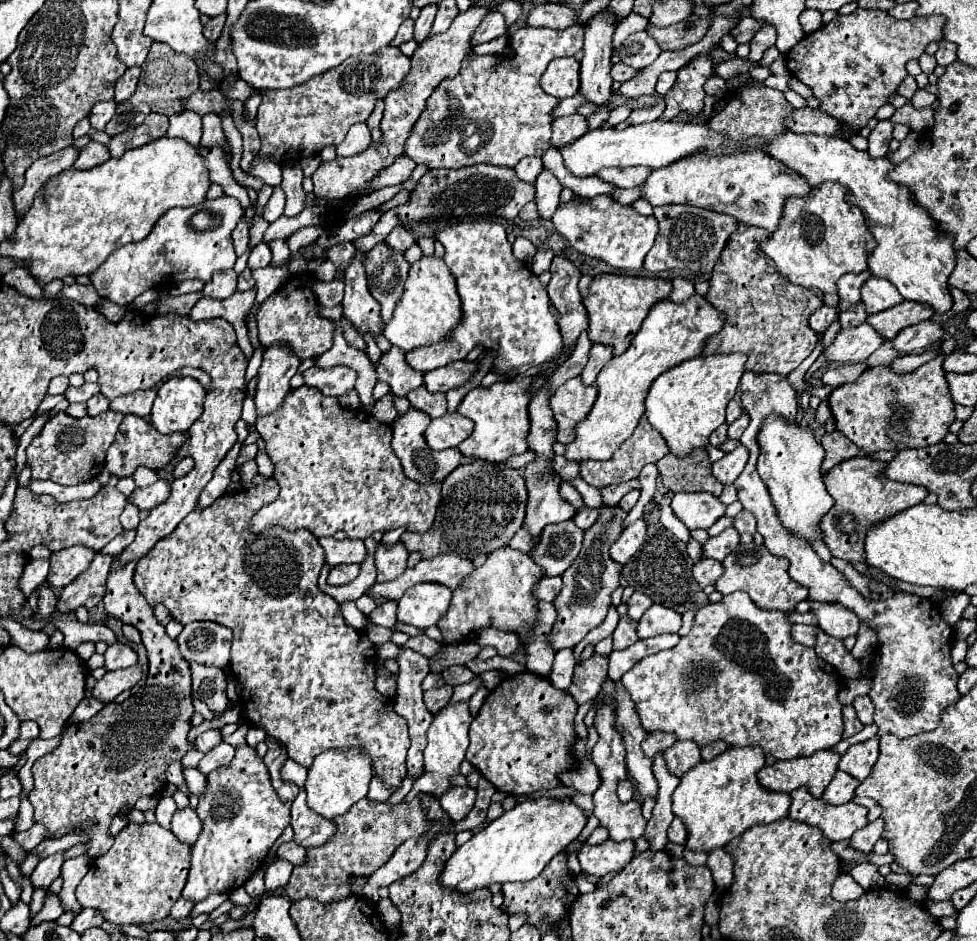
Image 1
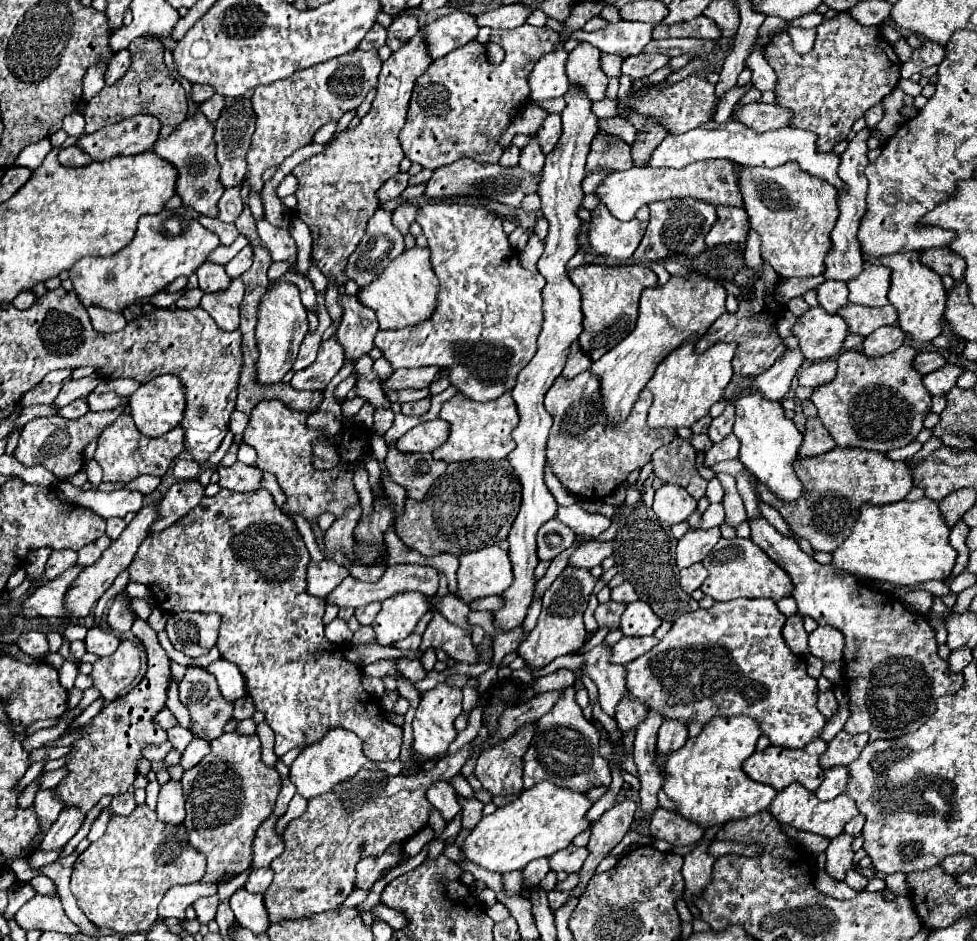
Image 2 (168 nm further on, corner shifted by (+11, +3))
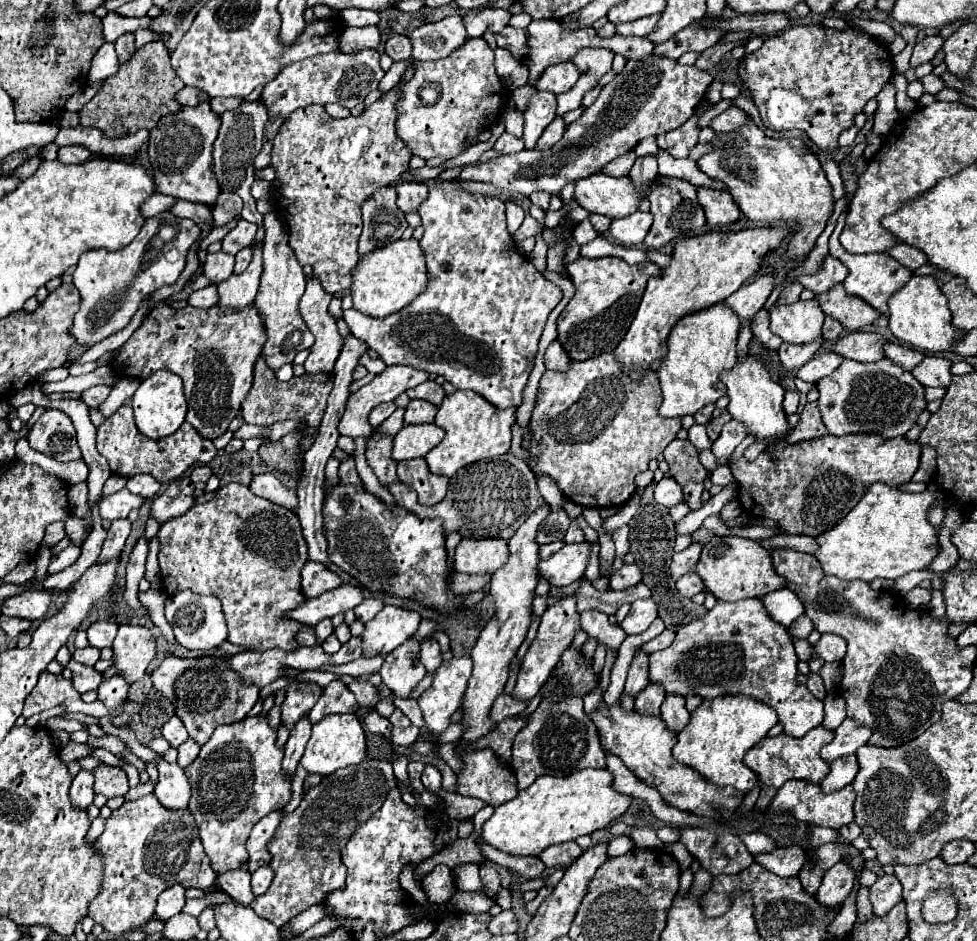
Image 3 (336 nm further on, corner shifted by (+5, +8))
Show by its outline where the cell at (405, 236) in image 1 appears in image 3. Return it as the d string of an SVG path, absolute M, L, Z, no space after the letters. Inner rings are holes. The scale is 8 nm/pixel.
M401 182L397 186L397 206L401 212L415 212L419 204L427 198L429 188L425 188L423 182Z

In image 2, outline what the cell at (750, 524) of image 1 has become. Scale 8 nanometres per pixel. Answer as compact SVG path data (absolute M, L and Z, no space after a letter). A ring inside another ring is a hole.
M717 473L716 477L721 481L723 489L725 489L725 499L723 499L723 507L725 507L725 521L731 527L737 527L739 523L743 523L747 519L745 515L745 507L743 501L735 489L735 479L727 473Z

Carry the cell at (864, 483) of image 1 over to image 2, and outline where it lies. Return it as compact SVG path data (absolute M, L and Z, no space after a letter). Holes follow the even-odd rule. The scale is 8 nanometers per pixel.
M835 447L817 457L797 457L795 471L803 483L801 499L793 503L781 503L781 499L777 499L761 481L755 483L757 495L763 503L775 507L781 513L795 535L807 539L815 551L825 553L833 553L837 545L843 543L855 525L859 507L863 503L895 503L905 499L913 487L911 467L905 461L891 461L883 453L857 447Z

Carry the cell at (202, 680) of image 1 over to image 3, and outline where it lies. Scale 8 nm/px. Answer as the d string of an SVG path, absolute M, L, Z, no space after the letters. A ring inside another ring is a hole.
M215 654L205 656L197 668L187 670L183 678L175 684L177 694L175 714L183 720L189 736L199 744L207 742L207 738L211 738L217 726L235 724L243 720L259 698L257 686L243 686L239 676L229 666L225 666L223 662L215 662L213 658Z

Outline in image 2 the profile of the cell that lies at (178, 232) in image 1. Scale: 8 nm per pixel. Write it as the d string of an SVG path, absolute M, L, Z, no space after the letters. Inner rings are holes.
M179 207L175 211L161 211L157 215L143 215L137 223L137 233L123 251L111 257L85 257L69 269L69 279L79 301L85 307L101 307L113 313L121 313L141 297L151 297L163 291L177 277L189 277L207 259L207 255L219 247L217 235L199 225L199 213L191 207Z

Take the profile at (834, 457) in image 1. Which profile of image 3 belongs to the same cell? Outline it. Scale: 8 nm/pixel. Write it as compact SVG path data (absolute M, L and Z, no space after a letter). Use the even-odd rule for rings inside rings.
M809 402L803 412L801 412L801 418L795 426L795 430L785 438L785 442L789 444L797 444L797 442L805 442L805 440L813 440L813 438L821 438L821 436L827 436L827 428L821 420L821 414L819 414L819 408L817 408L817 402Z

